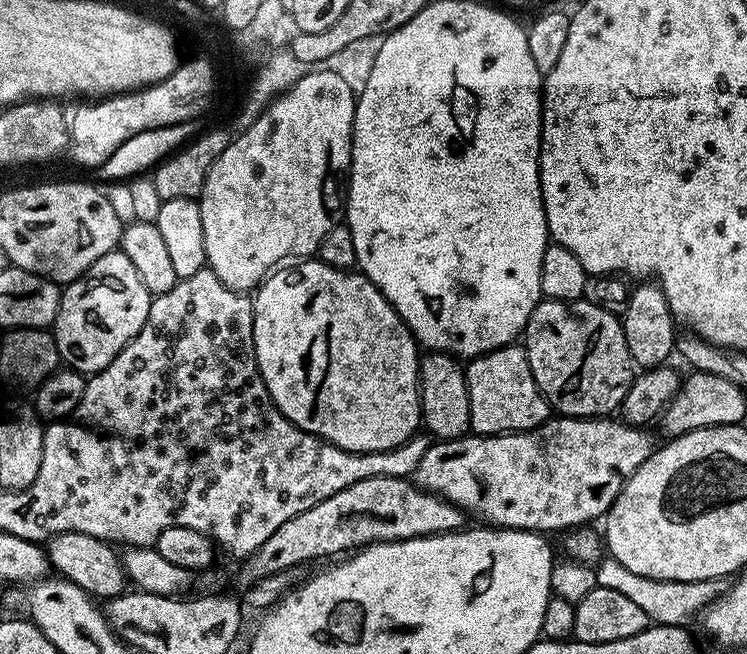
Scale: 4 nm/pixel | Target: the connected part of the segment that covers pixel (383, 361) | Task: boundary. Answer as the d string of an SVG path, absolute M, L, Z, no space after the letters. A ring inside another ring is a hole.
M319 258L277 267L255 289L252 317L260 373L270 398L287 420L348 452L385 452L417 435L422 417L421 353L416 337L367 276L356 270L332 268Z

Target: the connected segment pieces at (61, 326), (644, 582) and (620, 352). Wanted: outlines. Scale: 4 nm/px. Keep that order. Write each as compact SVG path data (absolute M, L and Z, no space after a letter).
M119 250L107 252L94 262L78 279L61 291L60 305L54 325L56 350L67 367L85 374L95 374L110 366L114 358L146 326L152 295L142 286L138 270L130 258Z
M603 557L595 567L597 587L612 589L633 600L647 614L649 621L655 624L682 626L695 613L701 613L705 608L715 603L726 590L725 583L719 580L695 580L682 582L681 580L650 579L644 575L634 574L626 566L622 566L617 559Z
M541 299L524 328L522 347L528 355L534 382L561 416L604 418L615 413L623 404L634 379L634 365L626 346L621 317L602 310L602 306L594 306L589 300Z

